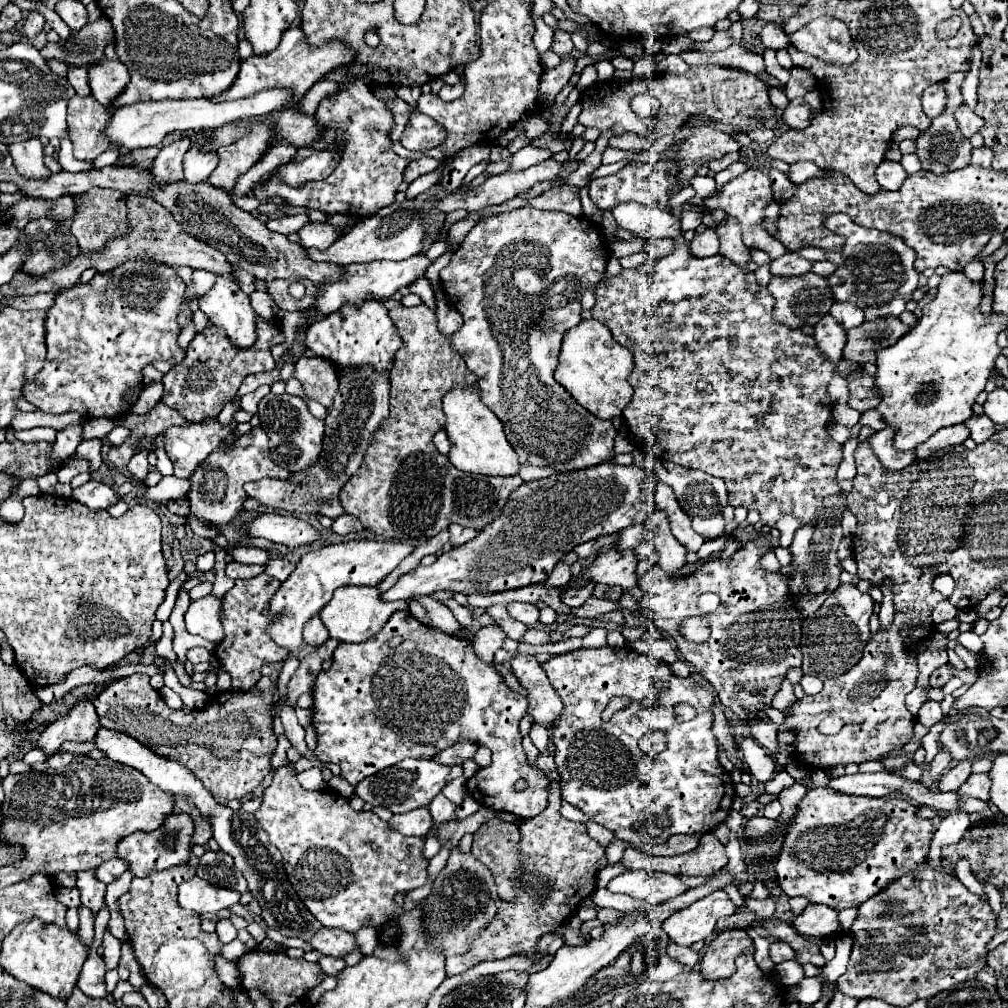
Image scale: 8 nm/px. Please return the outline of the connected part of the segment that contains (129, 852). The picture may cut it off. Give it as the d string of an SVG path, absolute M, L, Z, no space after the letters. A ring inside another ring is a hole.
M171 812L165 818L161 830L153 830L153 834L145 834L145 832L129 834L127 838L123 838L119 842L117 850L119 850L119 858L129 862L129 870L135 876L145 878L151 870L167 870L171 866L179 866L179 864L189 862L189 858L191 858L191 836L193 836L191 816Z

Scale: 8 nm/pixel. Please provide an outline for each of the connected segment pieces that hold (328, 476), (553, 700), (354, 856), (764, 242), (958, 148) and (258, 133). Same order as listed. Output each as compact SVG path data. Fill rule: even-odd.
M363 366L361 370L349 372L347 378L339 376L339 382L339 394L335 396L335 402L329 408L329 416L325 418L325 438L319 462L305 472L291 474L291 480L261 478L257 482L247 482L243 486L247 496L255 498L263 506L269 506L273 510L287 510L291 514L319 512L333 520L345 514L337 494L345 486L345 482L359 470L363 454L371 444L375 430L381 428L389 414L389 374L379 374L373 368ZM323 498L333 498L333 502L321 504L319 500Z
M513 650L509 666L511 672L517 676L521 688L527 690L527 700L529 700L527 712L531 714L533 722L551 728L563 710L563 700L555 694L551 682L541 676L541 666L537 658Z
M287 764L287 766L279 766L275 770L275 778L273 778L273 784L265 790L263 794L263 802L261 802L261 808L255 812L255 820L259 822L259 826L263 826L263 830L269 834L269 842L273 846L279 848L279 852L283 854L283 866L287 870L287 878L291 882L291 886L295 888L297 896L301 898L301 902L307 906L307 910L327 928L341 928L345 932L357 932L359 928L365 928L365 926L373 926L373 928L381 928L389 918L393 916L399 916L405 912L405 908L401 908L397 902L395 902L395 896L399 892L409 892L413 888L419 888L427 882L429 874L427 874L427 866L429 866L429 860L423 856L423 844L425 844L425 838L423 836L405 836L405 834L397 834L395 830L391 830L389 822L381 820L375 812L357 812L351 808L349 800L341 794L337 794L335 790L331 788L325 788L325 790L305 790L299 780L297 780L297 772L295 772L295 766L293 764Z
M753 168L743 172L741 176L733 178L731 182L723 184L723 188L719 188L719 192L715 196L703 198L705 208L709 208L709 210L719 208L725 212L725 216L731 216L739 222L739 228L743 232L743 242L747 248L757 248L757 250L767 252L771 258L779 258L787 252L785 246L763 228L763 212L771 202L773 202L773 192L771 192L769 176L763 170L753 170Z
M953 72L947 76L945 80L945 92L947 92L947 106L943 110L943 114L939 118L935 118L931 122L931 126L919 134L917 138L917 158L921 160L921 166L923 170L931 170L933 174L947 174L947 172L953 172L953 170L961 170L965 166L969 166L971 162L971 144L967 138L963 138L961 130L957 128L957 122L955 122L955 110L963 104L963 98L961 98L961 92L959 92L959 86L963 82L965 74L963 72Z
M253 126L253 130L235 140L229 146L219 148L219 164L217 170L209 176L209 184L217 186L217 188L231 188L237 180L239 174L247 172L247 168L251 168L255 164L257 158L261 158L261 154L267 150L267 144L271 142L271 134L273 134L273 126Z

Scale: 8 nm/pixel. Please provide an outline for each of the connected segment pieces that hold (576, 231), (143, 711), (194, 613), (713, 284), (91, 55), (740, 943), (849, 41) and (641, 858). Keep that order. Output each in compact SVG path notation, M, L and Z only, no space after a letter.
M517 208L479 220L453 254L451 264L441 270L443 292L463 316L461 328L453 334L453 346L477 376L481 400L503 422L505 436L519 454L521 464L553 468L555 472L577 472L613 460L617 430L611 420L599 420L587 412L553 378L561 338L581 322L581 294L601 280L607 260L609 248L603 244L599 228L593 228L593 222L585 216Z
M133 674L133 676L111 682L95 698L95 708L97 708L99 722L103 728L125 732L125 734L137 738L139 742L147 742L147 746L151 750L155 748L157 754L179 760L205 784L205 788L215 796L215 800L219 800L221 804L227 804L233 798L241 798L241 796L253 792L255 786L269 772L269 756L277 748L277 736L273 732L273 716L271 716L271 706L275 702L273 690L275 690L275 686L273 686L271 678L263 676L257 682L255 692L253 690L217 692L209 700L209 704L205 704L205 708L185 714L183 710L173 710L165 704L163 696L155 688L151 688L147 674Z
M213 594L191 602L191 606L185 614L187 630L191 634L199 634L211 642L223 640L223 626L219 620L219 612L221 612L221 600Z
M623 202L619 206L615 206L615 210L611 214L613 214L619 228L629 228L629 224L631 224L631 228L635 228L635 230L657 232L655 238L673 238L675 240L675 250L667 258L649 260L649 262L645 262L645 264L641 264L639 268L633 268L633 270L621 270L617 276L601 282L599 288L597 288L597 302L591 310L591 316L595 320L599 320L601 324L605 324L611 330L613 338L621 346L629 348L635 356L635 370L629 376L629 384L633 386L635 394L623 410L623 418L629 424L635 446L639 450L651 452L659 460L669 460L673 464L703 470L707 474L723 478L725 484L727 484L727 490L729 490L729 504L731 506L745 506L747 510L757 510L761 514L761 522L765 526L777 528L781 532L779 542L781 542L783 548L787 548L793 540L795 530L799 530L801 526L811 522L811 518L815 518L817 508L821 508L821 504L823 504L823 498L839 492L839 486L835 482L835 472L841 464L841 444L837 444L827 432L827 424L831 420L831 402L829 402L829 396L827 396L827 384L829 384L829 380L835 372L839 372L843 378L847 378L847 374L851 372L851 364L847 360L841 360L837 366L833 366L817 350L817 344L811 336L801 334L799 328L787 328L783 324L777 324L771 318L773 298L767 290L759 288L753 272L747 272L747 270L731 264L731 260L727 260L719 254L715 254L711 258L691 256L689 246L685 244L683 234L679 230L679 218L675 214L671 214L667 210L653 208L653 206L643 206L643 204L637 204L637 202Z
M95 20L91 24L85 24L81 30L73 34L73 38L67 44L47 44L41 50L43 58L57 58L65 62L67 66L89 66L101 62L105 42L113 40L113 28L109 20Z
M727 928L717 934L709 946L703 948L699 970L701 976L709 982L725 980L735 974L735 958L743 954L743 950L755 950L753 940L741 928Z
M833 16L811 20L805 28L791 36L791 42L799 52L811 54L839 68L851 66L857 60L857 48L849 28Z
M707 832L701 836L699 846L691 852L677 856L649 856L639 852L637 848L627 848L623 852L621 864L625 868L647 868L669 874L683 872L689 876L707 876L723 868L727 864L727 856L721 840L713 832Z

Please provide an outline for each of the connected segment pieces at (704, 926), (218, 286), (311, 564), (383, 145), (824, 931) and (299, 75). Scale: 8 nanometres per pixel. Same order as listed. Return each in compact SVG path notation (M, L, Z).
M715 890L689 908L679 910L671 918L667 918L663 922L663 930L673 942L691 946L697 940L705 940L707 936L711 936L717 920L735 914L735 908L737 906L731 902L725 890Z
M219 276L209 292L199 300L199 308L211 318L213 324L225 328L231 342L239 348L249 348L255 338L255 310L249 296L231 278Z
M353 540L353 542L341 542L333 546L323 546L321 550L305 554L297 568L291 572L291 576L281 582L279 590L271 598L269 612L271 622L267 634L271 636L277 646L285 648L289 656L297 656L301 650L303 638L303 626L307 620L311 620L313 614L319 614L321 608L331 600L331 594L339 586L375 586L381 582L387 574L391 574L399 562L411 554L411 546L401 542L375 542L375 540Z
M360 80L341 83L341 88L329 98L324 98L315 113L318 122L325 126L321 138L317 138L311 146L297 148L295 162L303 160L305 154L319 152L329 148L333 142L341 146L341 160L335 170L319 182L307 182L303 186L289 186L283 178L275 172L267 180L259 182L253 188L253 196L257 200L271 200L281 198L285 204L303 206L303 208L317 208L323 214L345 214L349 218L371 218L381 208L395 202L395 194L399 184L403 182L403 172L411 160L401 158L393 150L391 130L395 126L391 110L385 102L377 100L369 86Z
M809 904L799 916L795 916L793 928L803 936L813 938L833 938L841 932L837 912L823 904Z
M295 26L295 28L289 28L287 32L283 32L279 46L271 54L253 54L251 58L241 60L239 74L237 74L235 82L231 84L231 88L227 88L227 92L223 92L223 94L211 96L211 102L241 100L251 94L259 94L263 90L273 90L273 88L283 88L283 86L291 86L291 90L295 90L295 94L299 94L299 98L301 98L329 70L337 68L341 64L349 64L351 60L353 60L353 52L343 42L329 42L321 48L313 48L305 42L301 28Z

